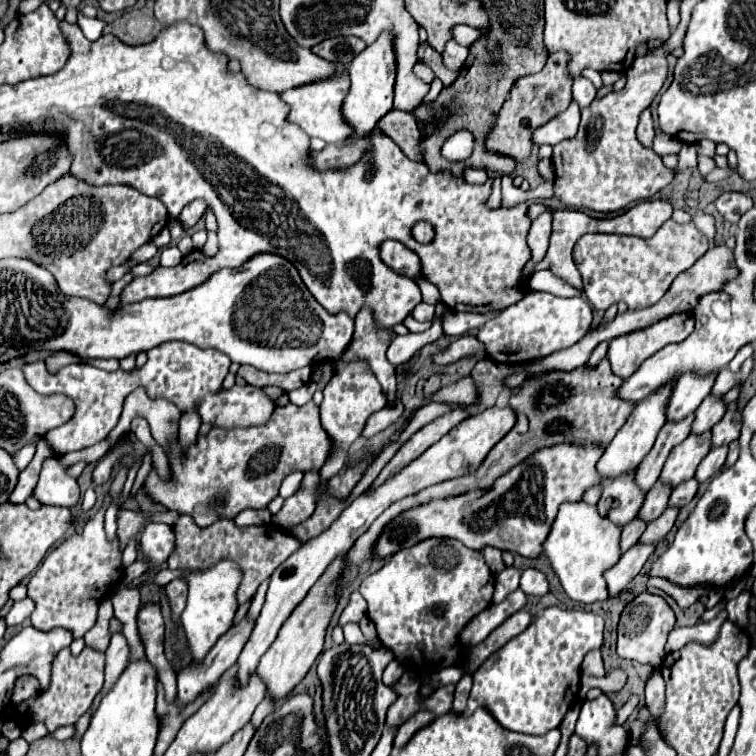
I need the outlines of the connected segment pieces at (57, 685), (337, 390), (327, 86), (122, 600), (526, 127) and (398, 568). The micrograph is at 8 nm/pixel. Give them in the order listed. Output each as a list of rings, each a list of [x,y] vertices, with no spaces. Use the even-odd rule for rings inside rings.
[[[63,648],[53,660],[49,688],[45,692],[39,692],[37,718],[27,710],[31,720],[43,722],[49,732],[53,732],[57,726],[75,724],[77,718],[89,710],[95,694],[103,686],[103,666],[105,666],[103,652],[97,652],[93,648],[83,648],[83,652],[79,656],[73,656],[69,648]]]
[[[363,362],[339,364],[335,376],[323,390],[321,402],[321,424],[329,432],[329,436],[333,436],[333,444],[337,444],[337,448],[333,450],[333,460],[329,460],[329,464],[325,464],[325,468],[321,468],[321,472],[319,472],[321,482],[333,478],[345,466],[347,448],[351,446],[351,442],[355,438],[361,436],[367,418],[373,412],[381,410],[385,404],[387,404],[387,398],[381,390],[379,382],[375,380],[373,372],[369,372],[367,364],[363,364]]]
[[[335,62],[335,74],[303,86],[289,88],[279,96],[291,108],[287,116],[291,124],[297,124],[309,138],[321,138],[333,144],[333,142],[343,142],[345,136],[349,134],[349,126],[345,124],[345,120],[341,120],[341,100],[345,98],[347,88],[349,88],[349,68],[347,64]]]
[[[121,588],[111,594],[111,602],[115,608],[115,616],[123,622],[123,636],[129,644],[129,662],[145,660],[145,644],[137,630],[137,610],[139,610],[139,590],[137,588]]]
[[[551,54],[545,68],[533,76],[523,76],[517,80],[517,84],[511,88],[511,94],[507,96],[497,124],[489,138],[497,138],[501,142],[501,150],[509,156],[515,156],[519,162],[525,162],[531,156],[533,150],[533,132],[547,124],[549,120],[557,118],[565,108],[571,104],[571,80],[565,76],[565,56]]]
[[[427,538],[413,548],[401,548],[395,552],[377,572],[369,574],[361,586],[361,596],[369,604],[369,620],[375,624],[379,640],[389,648],[395,658],[403,664],[413,666],[421,676],[433,674],[439,668],[461,662],[459,632],[469,618],[479,614],[491,604],[493,596],[493,574],[487,568],[483,556],[477,550],[467,548],[463,542],[453,538]]]

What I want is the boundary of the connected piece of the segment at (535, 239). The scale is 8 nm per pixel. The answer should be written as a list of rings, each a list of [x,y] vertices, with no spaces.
[[[545,212],[545,214],[541,214],[539,218],[533,220],[531,230],[529,230],[529,236],[527,236],[527,242],[529,242],[529,246],[531,246],[533,252],[531,252],[531,260],[523,268],[523,280],[529,280],[533,268],[545,256],[549,236],[551,236],[551,214]]]

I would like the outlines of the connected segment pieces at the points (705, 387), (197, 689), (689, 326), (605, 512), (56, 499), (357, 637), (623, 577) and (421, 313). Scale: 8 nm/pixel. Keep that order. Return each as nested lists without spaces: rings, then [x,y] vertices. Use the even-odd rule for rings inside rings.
[[[683,376],[677,380],[667,400],[667,420],[679,422],[693,414],[705,396],[709,396],[713,382],[715,376],[705,376],[705,380],[697,380],[697,376]]]
[[[249,620],[239,622],[237,626],[229,628],[217,640],[217,644],[209,650],[209,654],[201,662],[181,668],[181,672],[177,674],[179,706],[191,704],[203,690],[207,690],[211,684],[215,684],[221,678],[221,674],[237,662],[243,646],[251,634],[251,628],[253,628],[253,622],[249,622]]]
[[[677,312],[677,314],[671,314],[667,318],[661,318],[659,322],[651,324],[647,328],[641,328],[637,332],[629,332],[629,334],[623,334],[623,336],[613,338],[609,342],[609,352],[607,352],[607,358],[611,362],[611,370],[617,376],[621,376],[621,378],[629,378],[647,358],[651,358],[663,346],[667,346],[671,342],[685,340],[693,332],[693,324],[695,324],[695,318],[693,318],[691,312]]]
[[[631,472],[603,486],[603,494],[597,508],[601,516],[609,518],[613,524],[623,528],[637,516],[643,500],[645,494],[633,484],[633,472]]]
[[[47,458],[43,462],[37,490],[33,492],[33,496],[41,504],[71,508],[79,500],[79,488],[77,488],[75,478],[67,476],[65,470],[59,466],[57,458]]]
[[[345,624],[345,626],[343,626],[343,632],[345,632],[345,640],[347,640],[347,642],[369,644],[369,642],[365,640],[365,636],[361,634],[361,630],[359,630],[359,624]]]
[[[635,544],[629,552],[625,552],[619,562],[605,572],[607,588],[609,588],[609,598],[615,598],[621,590],[629,586],[629,582],[641,572],[643,564],[647,562],[649,554],[655,550],[651,544]]]
[[[425,302],[417,304],[417,306],[415,306],[415,310],[413,310],[413,318],[415,318],[415,320],[419,320],[419,322],[433,320],[433,316],[435,316],[435,306],[425,304]]]

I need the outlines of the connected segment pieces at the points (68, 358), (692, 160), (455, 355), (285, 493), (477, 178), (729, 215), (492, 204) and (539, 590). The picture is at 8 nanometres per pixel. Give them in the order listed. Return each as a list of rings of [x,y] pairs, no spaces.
[[[51,352],[49,356],[47,356],[47,360],[45,360],[45,364],[47,367],[47,370],[51,372],[51,374],[55,374],[56,372],[59,372],[63,366],[67,366],[67,364],[73,364],[73,362],[79,362],[81,360],[81,356],[73,356],[71,352],[67,354],[67,352]]]
[[[683,144],[681,152],[679,152],[677,170],[683,170],[683,168],[697,168],[697,152],[695,152],[693,144]]]
[[[465,334],[461,338],[453,340],[445,350],[437,352],[433,356],[433,362],[441,364],[441,366],[449,366],[463,358],[481,358],[481,356],[485,356],[485,344],[479,342],[477,336]]]
[[[293,472],[293,474],[289,474],[289,476],[283,480],[283,484],[281,484],[279,496],[281,496],[281,498],[289,498],[289,496],[297,490],[301,478],[303,478],[303,472]]]
[[[467,168],[465,170],[465,180],[469,184],[483,184],[485,180],[489,180],[487,172],[485,170],[479,170],[479,168]]]
[[[723,192],[717,200],[715,206],[719,214],[729,220],[729,222],[739,222],[741,216],[753,208],[753,200],[743,194],[743,192]]]
[[[493,178],[493,188],[487,198],[489,208],[499,208],[501,206],[501,178]]]
[[[535,568],[523,570],[519,588],[521,588],[525,594],[531,594],[531,596],[545,596],[545,594],[549,592],[549,584],[547,584],[545,574],[539,572],[539,570],[535,570]]]

